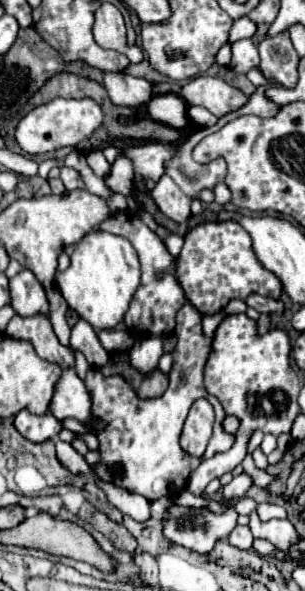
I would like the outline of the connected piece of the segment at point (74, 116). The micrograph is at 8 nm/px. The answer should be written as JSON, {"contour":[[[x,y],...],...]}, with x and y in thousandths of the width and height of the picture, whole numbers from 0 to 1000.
{"contour":[[[187,164],[148,178],[115,181],[102,191],[89,191],[62,212],[56,212],[56,242],[69,252],[95,262],[134,262],[161,259],[200,249],[246,249],[259,239],[279,239],[298,232],[298,225],[331,212],[338,188],[331,178],[298,168],[207,168]]]}

